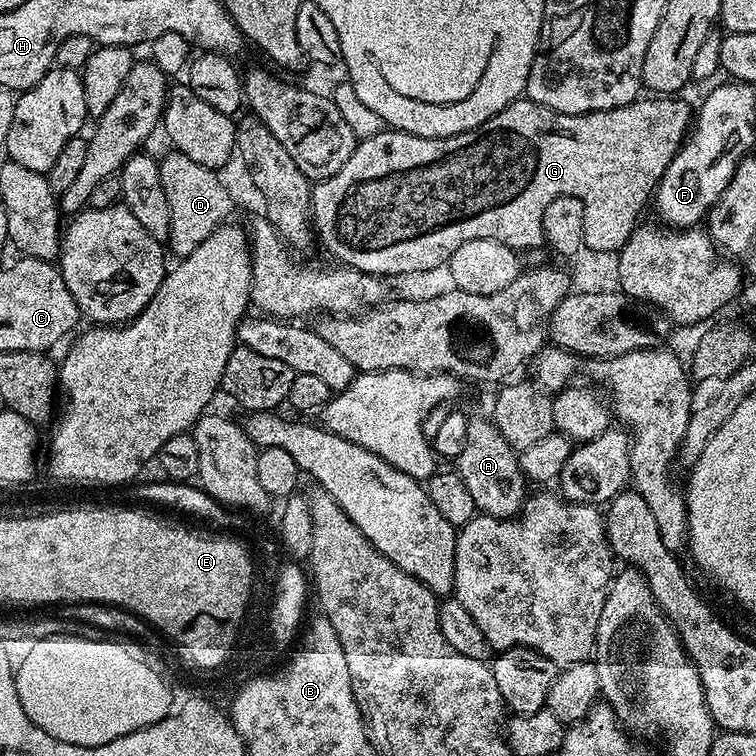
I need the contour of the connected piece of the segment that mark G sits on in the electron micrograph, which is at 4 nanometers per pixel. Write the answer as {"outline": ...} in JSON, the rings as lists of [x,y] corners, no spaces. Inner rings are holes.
{"outline":[[[521,98],[513,104],[508,104],[494,118],[490,118],[482,126],[457,136],[434,138],[427,140],[409,132],[385,130],[374,134],[374,138],[366,138],[357,143],[354,154],[346,161],[346,166],[338,170],[328,180],[322,180],[311,185],[311,227],[314,229],[315,239],[324,243],[324,248],[332,256],[337,256],[341,265],[356,268],[359,272],[368,272],[371,276],[389,278],[388,276],[412,276],[415,272],[432,272],[435,268],[443,269],[448,259],[462,246],[464,242],[474,242],[478,238],[490,238],[502,242],[506,246],[517,250],[523,248],[544,248],[546,241],[543,232],[543,211],[546,206],[562,195],[576,196],[585,204],[585,236],[584,246],[594,251],[612,251],[619,253],[626,241],[632,236],[632,231],[638,227],[641,219],[640,211],[649,207],[662,174],[675,158],[680,145],[684,143],[690,125],[694,120],[693,109],[688,109],[680,98],[637,98],[631,104],[621,108],[611,108],[601,112],[587,112],[586,114],[562,114],[542,106],[538,102]]]}

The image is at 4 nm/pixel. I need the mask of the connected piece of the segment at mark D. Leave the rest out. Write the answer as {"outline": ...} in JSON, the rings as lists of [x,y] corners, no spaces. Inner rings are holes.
{"outline":[[[169,150],[164,157],[159,157],[158,163],[162,190],[166,190],[166,202],[170,202],[170,234],[166,244],[177,252],[177,257],[183,258],[206,242],[206,238],[210,238],[210,234],[214,234],[231,217],[228,215],[234,212],[234,205],[219,182],[217,173],[194,162],[194,158]]]}

